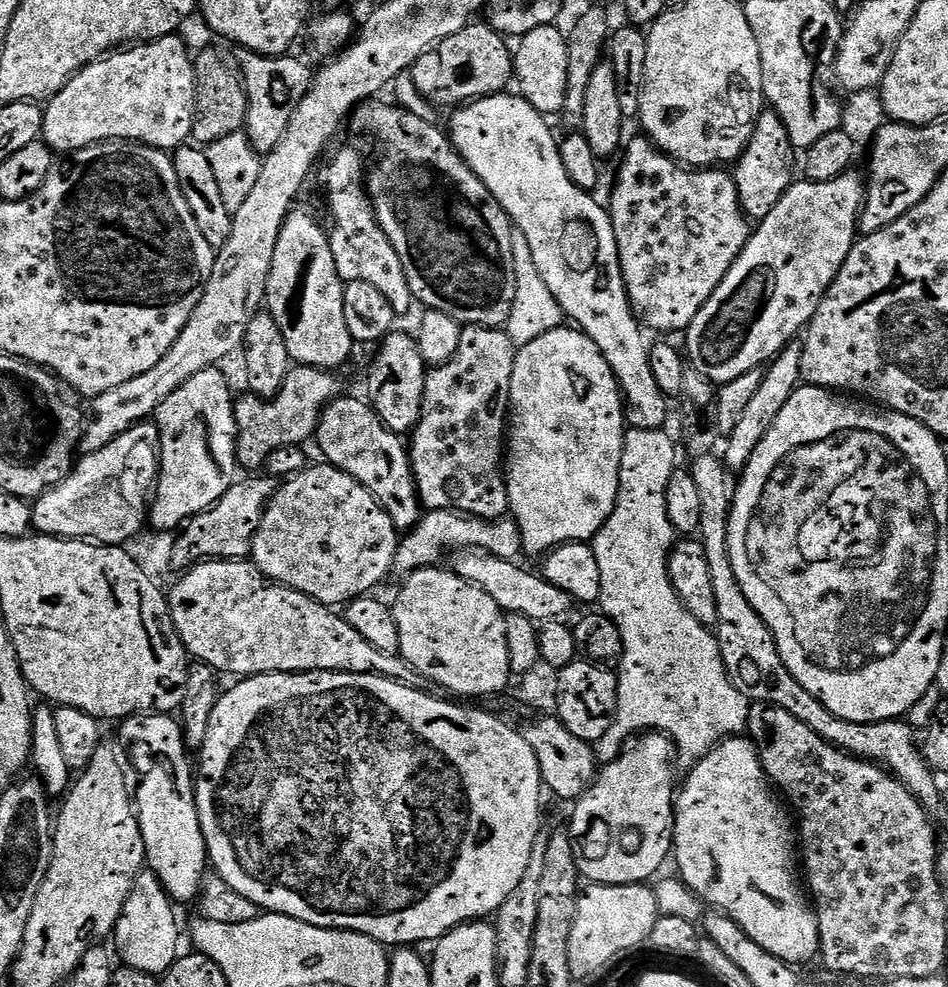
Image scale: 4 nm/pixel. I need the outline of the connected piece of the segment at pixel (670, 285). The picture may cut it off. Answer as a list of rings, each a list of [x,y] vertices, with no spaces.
[[[629,139],[623,149],[620,181],[612,192],[610,203],[620,269],[628,300],[641,325],[656,332],[683,333],[694,322],[698,310],[706,306],[710,294],[718,290],[722,278],[726,278],[730,266],[734,266],[741,250],[747,246],[750,221],[740,205],[736,178],[731,171],[719,167],[689,168],[669,158],[651,140],[639,139]]]

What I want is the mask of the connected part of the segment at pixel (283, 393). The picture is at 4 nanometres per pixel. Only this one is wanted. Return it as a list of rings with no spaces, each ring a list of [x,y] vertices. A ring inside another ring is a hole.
[[[296,366],[271,399],[241,395],[236,400],[236,458],[239,467],[263,469],[274,450],[295,444],[307,445],[307,440],[309,443],[315,437],[324,407],[341,395],[340,380],[336,376],[339,375],[332,370]]]

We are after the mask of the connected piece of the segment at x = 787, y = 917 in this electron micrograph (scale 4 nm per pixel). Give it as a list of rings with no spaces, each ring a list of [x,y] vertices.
[[[729,738],[717,744],[712,751],[705,754],[703,759],[693,765],[689,772],[692,773],[689,774],[688,781],[685,784],[683,781],[682,787],[674,800],[676,810],[674,860],[676,856],[676,864],[680,867],[680,872],[678,872],[679,879],[683,880],[684,885],[694,895],[700,897],[705,905],[711,906],[715,911],[722,912],[734,922],[738,922],[738,926],[742,926],[742,930],[746,930],[746,934],[750,934],[750,938],[754,938],[754,942],[758,942],[758,946],[762,946],[762,950],[774,954],[774,958],[784,960],[787,964],[793,966],[801,966],[800,964],[806,963],[807,960],[813,959],[815,961],[820,954],[820,935],[818,934],[816,909],[809,893],[806,891],[805,885],[802,883],[802,872],[798,867],[798,836],[794,831],[794,824],[790,819],[789,813],[787,811],[785,811],[786,813],[780,812],[781,801],[774,795],[773,789],[770,787],[770,781],[764,775],[764,767],[760,761],[760,753],[756,751],[756,745],[748,738]]]

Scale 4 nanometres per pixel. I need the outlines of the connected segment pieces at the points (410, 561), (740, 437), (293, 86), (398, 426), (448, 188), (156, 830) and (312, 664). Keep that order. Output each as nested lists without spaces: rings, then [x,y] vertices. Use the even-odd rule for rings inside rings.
[[[437,508],[423,513],[420,523],[407,533],[396,545],[395,571],[411,574],[418,568],[435,568],[447,552],[461,550],[484,552],[487,556],[515,561],[516,555],[524,552],[520,527],[511,518],[480,520],[477,516],[465,516],[446,508]],[[460,548],[460,549],[459,549]]]
[[[790,343],[781,350],[775,360],[767,365],[762,378],[762,386],[758,386],[758,394],[754,394],[754,398],[746,406],[746,411],[742,414],[738,426],[726,438],[725,444],[728,445],[725,446],[724,452],[722,451],[722,459],[730,473],[743,473],[754,450],[758,450],[758,442],[762,442],[762,438],[766,438],[766,434],[771,430],[778,414],[782,414],[782,406],[786,406],[786,402],[790,402],[790,398],[795,394],[797,388],[801,387],[800,367],[802,366],[803,349],[803,343]]]
[[[240,50],[237,53],[235,63],[242,73],[244,89],[248,95],[246,135],[257,152],[267,154],[274,146],[278,146],[282,134],[286,134],[286,126],[298,102],[302,102],[302,98],[310,90],[314,72],[302,61],[295,60],[292,54],[259,56],[257,52],[247,50]]]
[[[393,330],[379,341],[376,350],[376,361],[373,362],[372,369],[368,372],[366,399],[375,410],[377,418],[391,432],[411,433],[422,414],[422,398],[426,386],[426,365],[416,345],[416,337]]]
[[[380,98],[365,100],[353,111],[350,124],[353,124],[356,128],[361,128],[364,132],[369,132],[384,147],[384,157],[373,168],[371,165],[370,171],[367,173],[366,187],[368,196],[372,199],[376,217],[386,234],[386,238],[390,238],[394,250],[398,250],[398,258],[402,258],[402,270],[406,270],[406,282],[410,282],[413,297],[419,303],[421,300],[425,304],[423,306],[425,309],[448,314],[450,318],[458,321],[461,326],[477,324],[483,328],[500,328],[507,325],[510,310],[514,306],[514,290],[516,289],[514,254],[511,253],[511,232],[514,229],[512,221],[508,219],[507,214],[502,210],[502,206],[496,203],[496,199],[490,194],[490,190],[486,190],[486,186],[474,174],[474,170],[470,170],[470,166],[466,166],[466,162],[456,152],[449,133],[445,129],[443,132],[438,125],[431,124],[426,117],[419,116],[418,113],[411,112],[408,108],[399,108],[396,104],[383,104],[382,101],[383,99]]]
[[[145,714],[128,717],[119,728],[121,738],[132,744],[133,758],[140,760],[141,766],[144,767],[144,781],[141,782],[140,789],[135,789],[134,803],[136,816],[140,820],[147,867],[160,879],[161,886],[173,901],[181,900],[182,903],[188,904],[193,899],[193,903],[201,895],[210,861],[206,838],[202,834],[198,818],[194,764],[193,761],[192,764],[188,761],[190,752],[184,747],[184,729],[181,721],[172,714]]]
[[[251,559],[205,560],[187,569],[172,592],[167,593],[167,615],[172,617],[182,638],[189,657],[201,664],[209,664],[218,674],[229,672],[232,678],[268,676],[271,672],[349,672],[350,674],[370,674],[397,680],[400,684],[410,684],[423,689],[426,681],[404,660],[403,656],[382,654],[382,650],[366,642],[354,626],[344,620],[339,611],[327,604],[319,604],[314,598],[302,594],[283,584],[273,584],[265,580]]]

